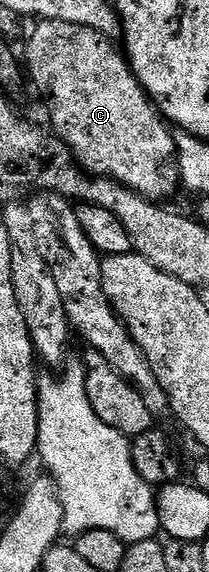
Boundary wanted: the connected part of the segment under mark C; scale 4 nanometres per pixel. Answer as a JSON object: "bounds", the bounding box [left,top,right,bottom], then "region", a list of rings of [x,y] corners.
{"bounds":[24,20,180,202],"region":[[[38,20],[37,23],[35,23],[35,28],[31,30],[30,37],[26,40],[26,56],[24,52],[24,68],[25,71],[28,73],[28,80],[30,83],[30,80],[32,83],[35,84],[36,87],[39,88],[40,91],[43,92],[44,95],[46,95],[46,100],[48,103],[50,103],[50,124],[49,127],[52,129],[53,135],[57,137],[57,139],[60,139],[64,141],[64,143],[69,146],[71,154],[73,154],[74,159],[77,160],[79,168],[82,169],[83,172],[89,174],[90,176],[105,176],[108,180],[115,180],[116,183],[122,184],[126,188],[130,188],[132,191],[138,193],[140,196],[146,197],[148,200],[153,200],[155,202],[166,202],[166,199],[169,198],[170,195],[173,194],[174,191],[179,191],[180,188],[180,177],[178,174],[178,169],[176,167],[176,138],[175,135],[172,133],[170,134],[171,129],[168,127],[167,121],[164,119],[161,112],[158,111],[157,108],[154,107],[151,99],[149,96],[147,96],[146,92],[142,89],[141,84],[138,83],[138,79],[134,77],[134,72],[132,69],[130,69],[130,65],[123,53],[121,51],[118,52],[116,49],[114,49],[115,41],[111,39],[111,37],[108,36],[102,36],[99,32],[96,30],[92,30],[88,26],[76,26],[72,22],[52,22],[51,20]]]}

